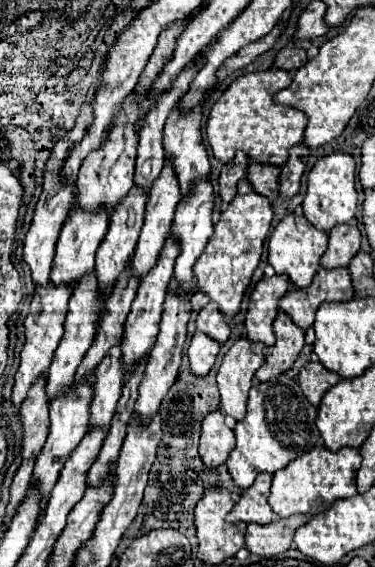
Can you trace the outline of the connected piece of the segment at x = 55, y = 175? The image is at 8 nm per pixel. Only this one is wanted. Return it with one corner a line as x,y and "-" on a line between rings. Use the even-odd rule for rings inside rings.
91,100
87,104
83,104
81,114
77,118
77,124
73,130
69,130
51,150
51,156
45,164
43,170
43,192
35,204
35,212
33,212
33,220
31,226
27,230
25,242
23,242
23,260
27,262
27,266
31,268
31,276
33,276
33,284
35,286
47,286
49,284
49,270
53,264
53,254
55,254
55,240
59,238
59,232
63,228
63,222
67,218
67,208
75,206
75,196
67,194
67,188
63,188
63,184
59,184
59,164
63,164
63,156
67,156
67,148
71,148
71,144
79,142
83,138
83,132
87,130
87,124
91,124

